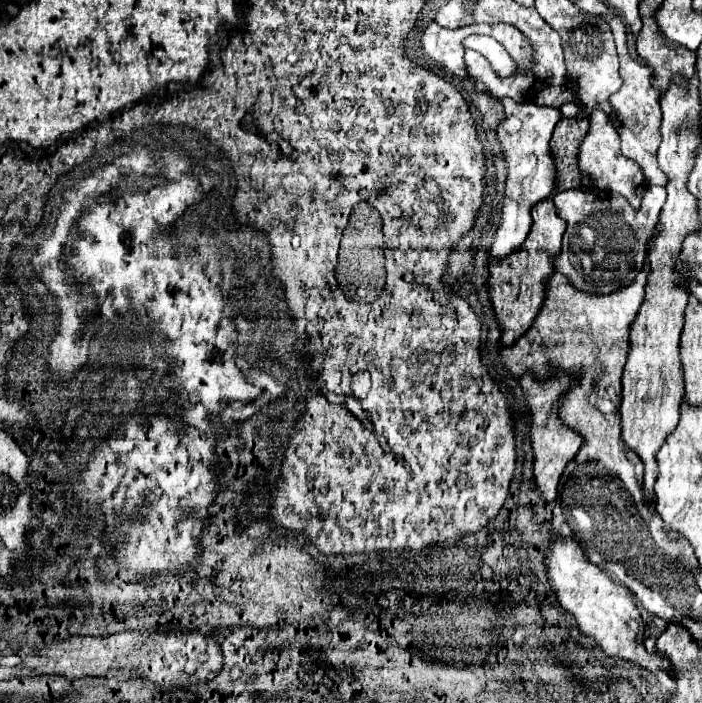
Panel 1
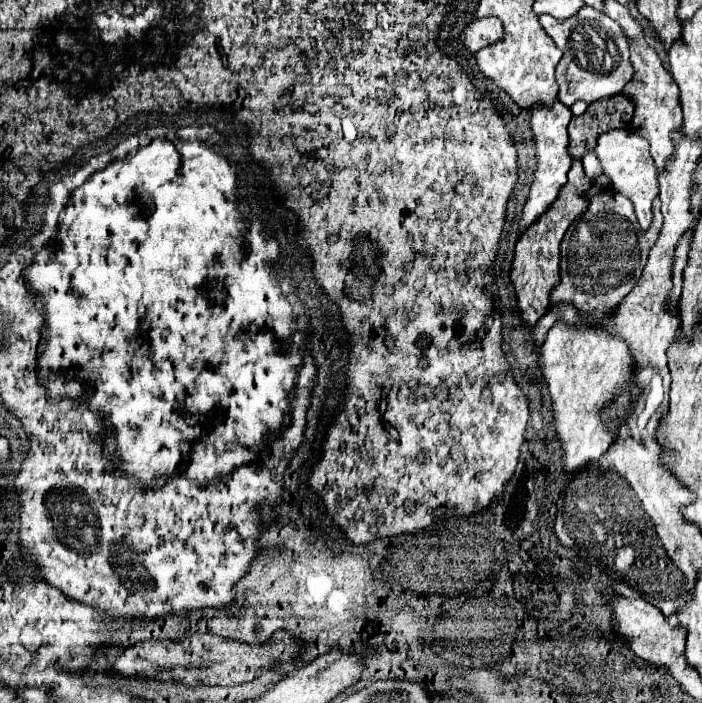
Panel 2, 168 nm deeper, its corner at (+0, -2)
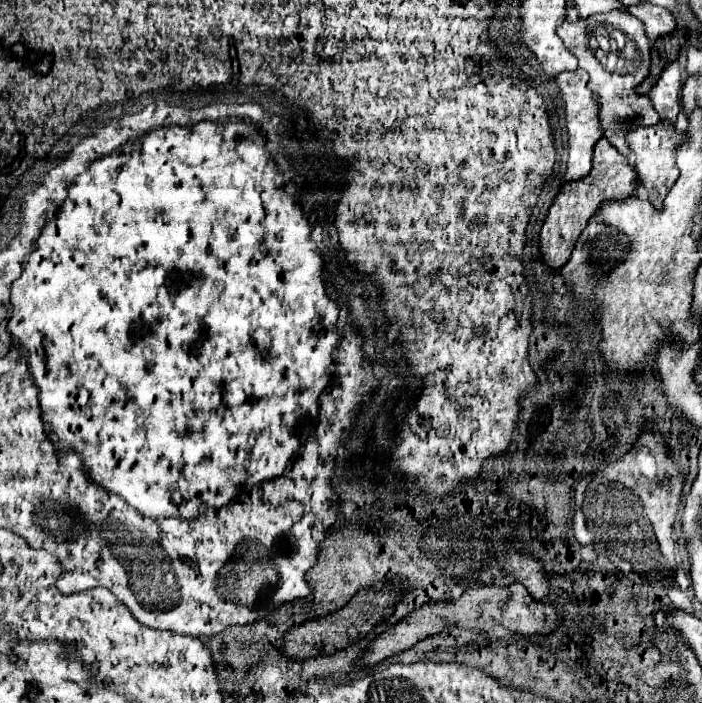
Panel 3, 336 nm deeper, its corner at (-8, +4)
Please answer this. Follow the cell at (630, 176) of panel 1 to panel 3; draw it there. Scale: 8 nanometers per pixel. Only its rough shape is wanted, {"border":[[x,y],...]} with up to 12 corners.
{"border":[[668,125],[626,133],[638,183],[658,209],[678,177],[684,133]]}

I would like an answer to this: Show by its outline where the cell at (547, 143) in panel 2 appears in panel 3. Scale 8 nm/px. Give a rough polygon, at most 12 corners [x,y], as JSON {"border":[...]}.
{"border":[[582,69],[556,77],[568,163],[562,183],[586,177],[602,137],[598,103]]}

